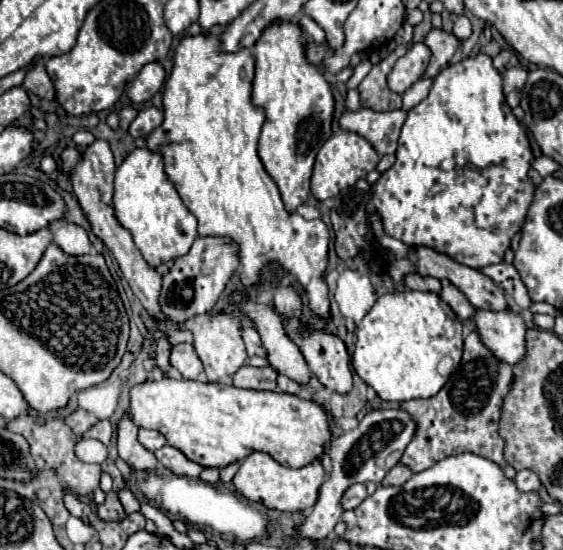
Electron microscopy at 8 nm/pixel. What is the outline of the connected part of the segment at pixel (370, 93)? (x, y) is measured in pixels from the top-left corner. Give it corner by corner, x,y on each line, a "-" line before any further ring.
398,45
396,51
392,51
382,63
374,65
372,71
364,77
364,81
358,85
362,107
374,109
374,111
392,111
402,107
402,97
388,89
386,77
392,71
392,65
396,63
396,59
402,53
406,53
406,49
408,45

